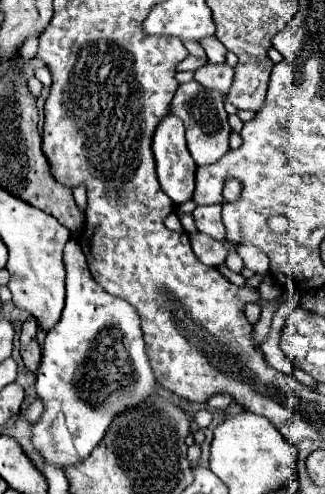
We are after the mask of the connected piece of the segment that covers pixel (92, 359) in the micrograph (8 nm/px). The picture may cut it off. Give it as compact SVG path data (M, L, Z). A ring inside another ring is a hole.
M75 240L65 244L63 264L67 270L67 300L61 320L47 332L43 344L43 360L35 382L37 398L43 402L43 414L31 426L31 444L39 450L45 464L57 466L61 470L81 464L95 450L95 446L99 446L115 416L125 414L127 410L147 404L159 396L159 384L147 358L147 344L141 336L137 310L129 302L107 294L91 278L85 254Z

